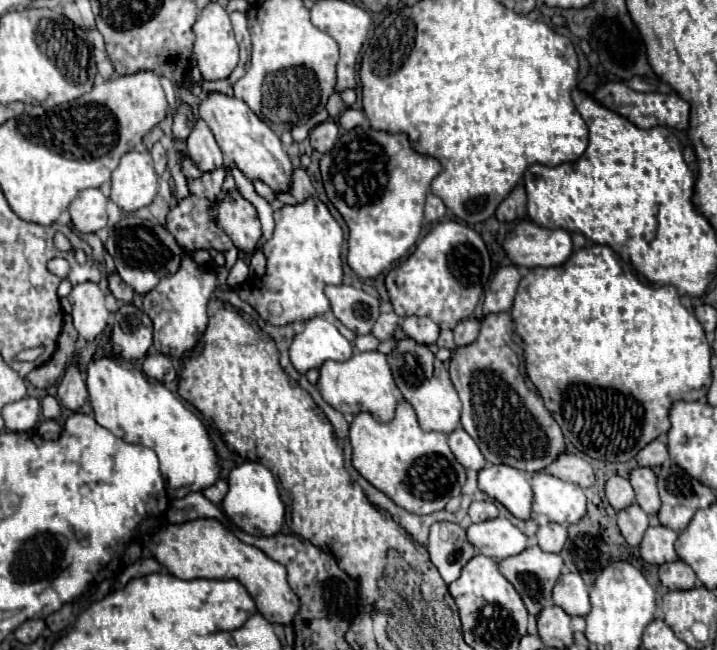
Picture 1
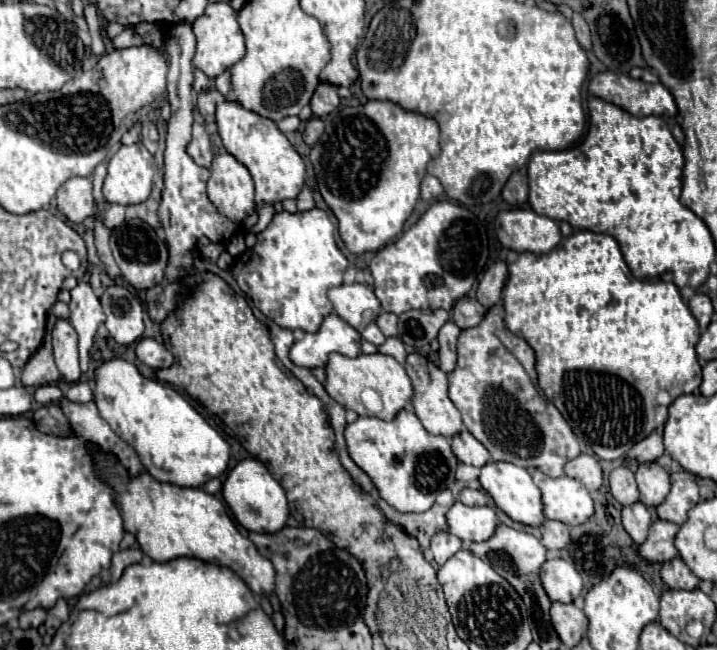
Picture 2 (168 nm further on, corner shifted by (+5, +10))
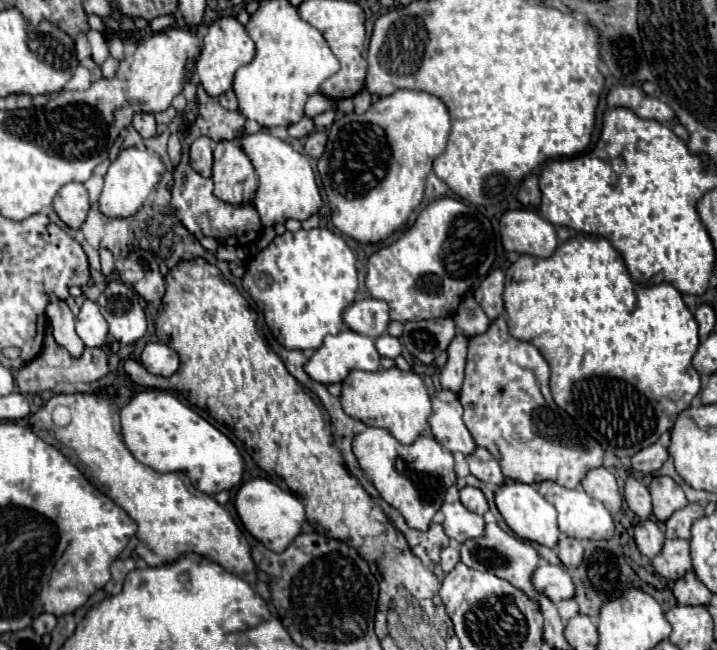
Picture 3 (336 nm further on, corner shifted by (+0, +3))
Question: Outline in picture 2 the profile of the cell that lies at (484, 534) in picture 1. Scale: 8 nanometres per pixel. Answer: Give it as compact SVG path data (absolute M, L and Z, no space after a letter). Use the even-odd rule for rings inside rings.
M457 501L447 513L447 525L463 543L477 543L493 537L499 519L491 507L467 507Z

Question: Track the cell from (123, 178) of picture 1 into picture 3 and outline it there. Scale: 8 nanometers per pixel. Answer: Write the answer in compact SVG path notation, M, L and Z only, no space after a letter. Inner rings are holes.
M124 148L118 154L118 158L110 164L104 176L104 188L100 194L100 212L108 218L128 218L136 214L142 202L148 198L148 194L156 188L164 172L166 166L156 154L148 152L146 148Z

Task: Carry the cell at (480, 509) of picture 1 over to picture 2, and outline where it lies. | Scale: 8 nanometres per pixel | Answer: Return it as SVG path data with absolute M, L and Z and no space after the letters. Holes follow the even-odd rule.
M463 489L459 501L463 505L475 507L475 505L487 505L487 495L483 491L473 491L473 489Z

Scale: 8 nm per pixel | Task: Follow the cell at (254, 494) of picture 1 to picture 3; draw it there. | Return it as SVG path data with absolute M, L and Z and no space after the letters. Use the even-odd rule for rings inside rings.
M254 478L242 484L234 504L244 528L272 552L284 552L284 548L288 548L294 542L294 538L302 532L302 524L304 524L302 502L298 500L296 494L284 492L278 484L270 480Z

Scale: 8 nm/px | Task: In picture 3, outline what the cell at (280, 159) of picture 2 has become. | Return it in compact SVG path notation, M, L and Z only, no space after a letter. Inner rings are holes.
M266 132L242 134L242 148L248 154L248 158L252 160L256 176L258 176L258 190L256 190L252 202L256 206L264 226L284 224L290 218L304 222L310 216L318 214L318 210L322 206L322 198L320 198L320 190L316 186L312 166L306 156L292 150L292 146L286 144L284 140L270 136Z

